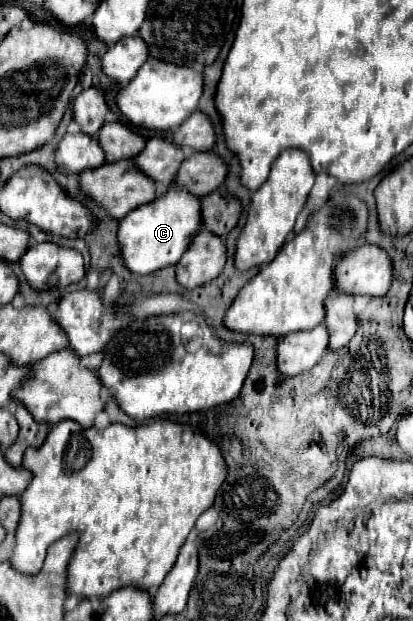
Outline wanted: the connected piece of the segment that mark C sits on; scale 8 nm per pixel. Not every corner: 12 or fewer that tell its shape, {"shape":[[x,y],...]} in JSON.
{"shape":[[174,190],[122,218],[124,264],[176,264],[202,228],[194,194]]}

